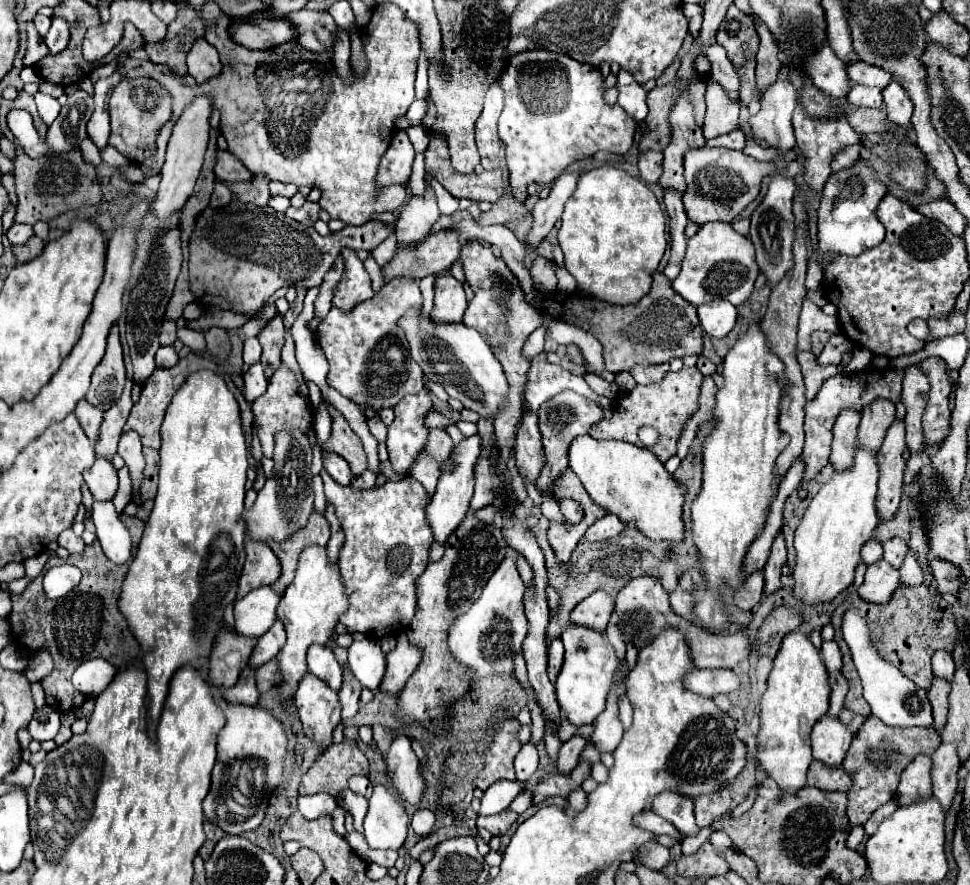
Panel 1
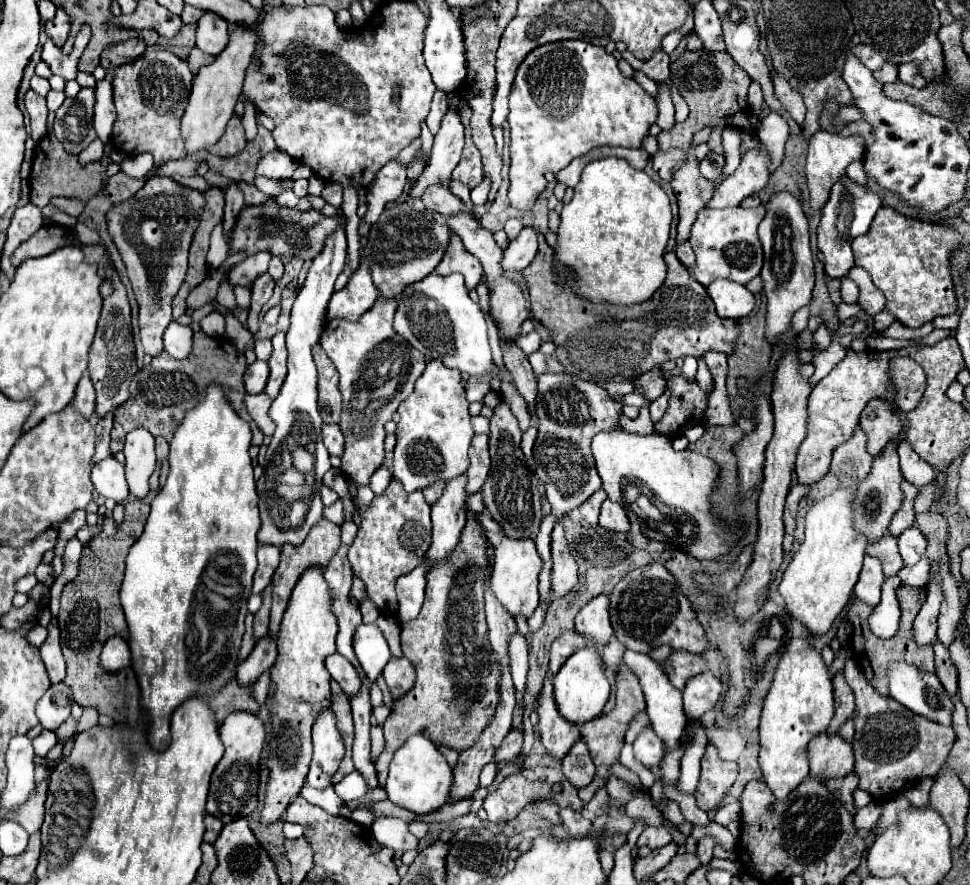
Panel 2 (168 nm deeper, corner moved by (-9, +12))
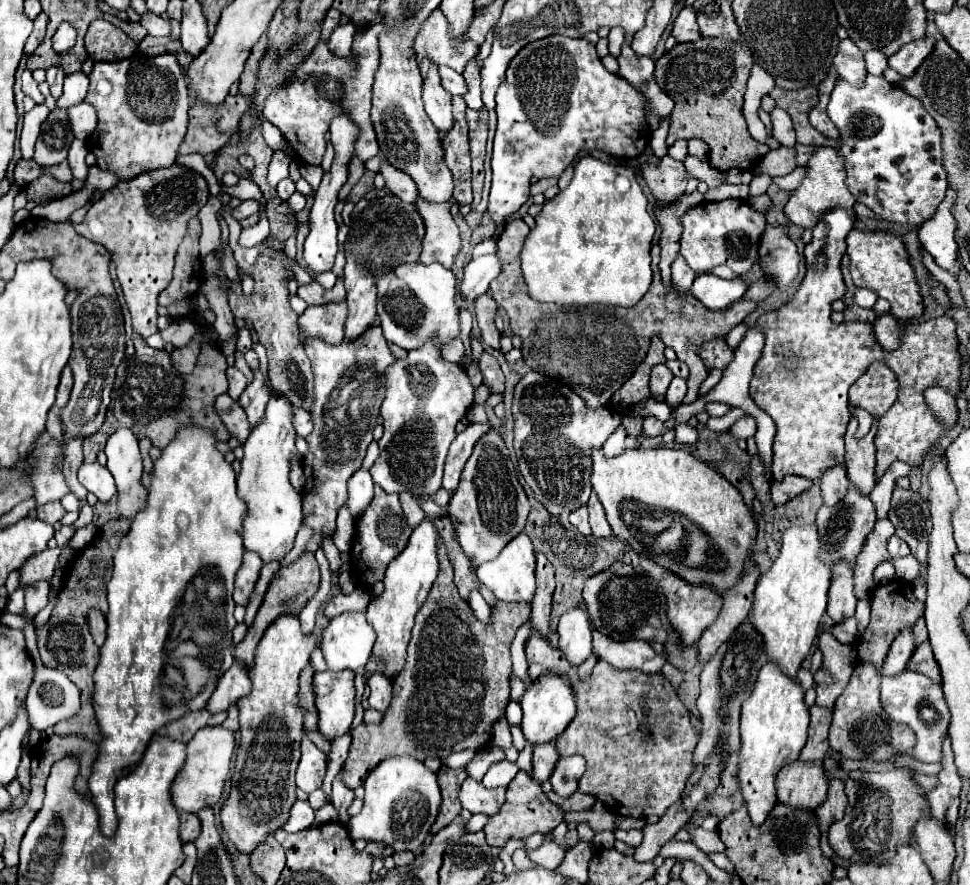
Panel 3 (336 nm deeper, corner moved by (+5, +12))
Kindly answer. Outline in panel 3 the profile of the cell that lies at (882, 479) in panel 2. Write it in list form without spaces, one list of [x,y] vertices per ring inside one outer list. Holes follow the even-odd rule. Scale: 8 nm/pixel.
[[[851,488],[841,504],[837,506],[821,506],[817,512],[817,532],[819,532],[819,544],[821,544],[821,556],[819,560],[833,566],[841,560],[847,560],[853,568],[857,564],[857,556],[865,544],[867,534],[873,530],[877,522],[873,502],[869,496],[863,496],[859,490]]]

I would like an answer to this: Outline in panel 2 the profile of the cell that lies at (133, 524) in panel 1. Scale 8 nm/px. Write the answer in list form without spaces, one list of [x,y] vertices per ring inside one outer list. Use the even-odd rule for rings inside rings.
[[[127,500],[125,520],[121,524],[117,524],[111,516],[103,520],[101,532],[83,546],[77,578],[67,582],[61,592],[63,608],[59,614],[59,626],[63,628],[63,656],[67,662],[67,676],[63,682],[67,682],[67,686],[71,688],[73,700],[83,708],[95,706],[101,714],[113,718],[115,722],[123,722],[127,718],[127,722],[131,724],[135,724],[141,714],[137,680],[103,680],[107,674],[103,674],[95,666],[95,662],[107,638],[111,636],[121,636],[125,640],[129,638],[129,628],[119,602],[119,588],[123,582],[127,552],[141,536],[147,516],[149,504],[143,504],[141,500]]]

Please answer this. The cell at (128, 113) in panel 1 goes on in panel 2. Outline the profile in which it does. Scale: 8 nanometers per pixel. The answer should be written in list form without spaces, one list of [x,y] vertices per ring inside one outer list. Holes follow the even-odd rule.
[[[163,50],[145,52],[139,60],[119,66],[113,80],[113,100],[117,108],[113,146],[127,156],[151,152],[155,164],[171,158],[185,158],[179,124],[191,94],[191,82],[193,74],[187,68],[187,62]]]

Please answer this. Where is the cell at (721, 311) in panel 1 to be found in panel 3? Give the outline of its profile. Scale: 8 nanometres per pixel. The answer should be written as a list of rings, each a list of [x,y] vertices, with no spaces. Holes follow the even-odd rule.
[[[703,274],[697,276],[691,286],[691,294],[711,310],[721,310],[729,306],[731,302],[743,298],[745,292],[747,292],[747,282],[739,276],[733,280],[723,280],[717,276]]]

